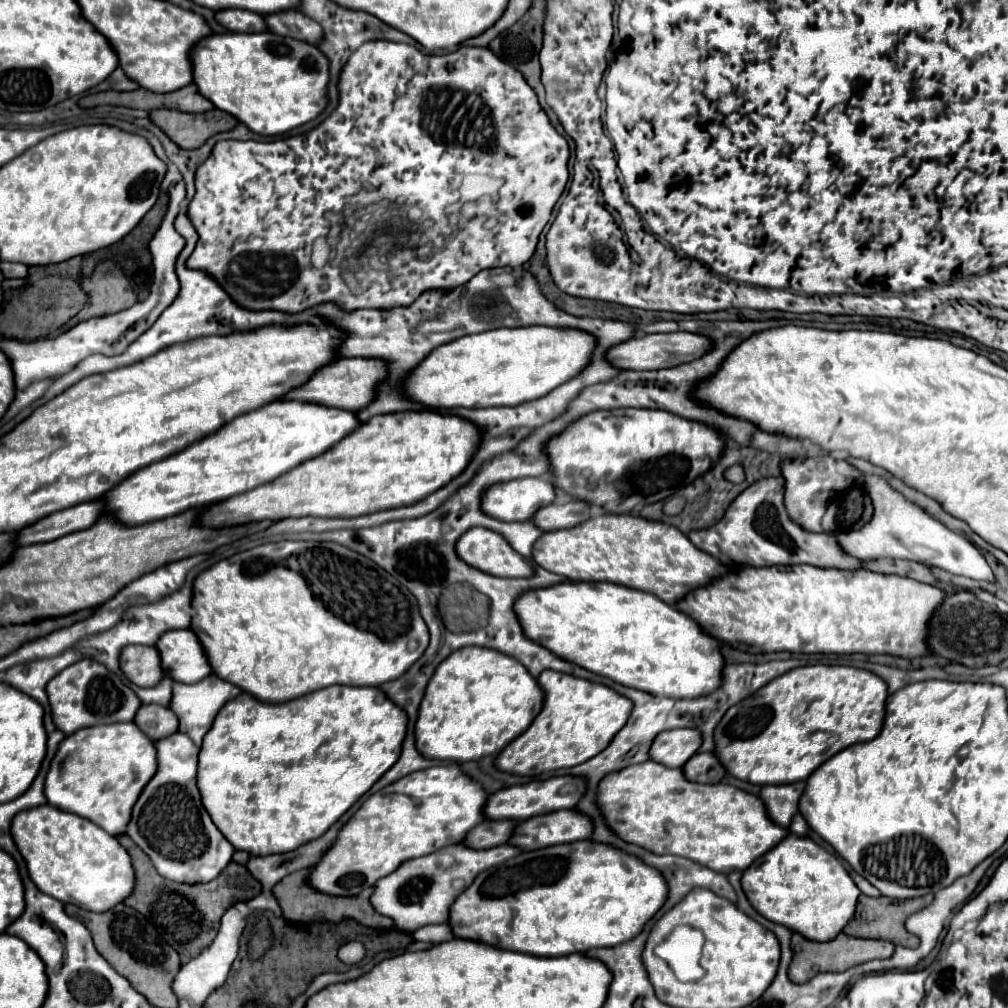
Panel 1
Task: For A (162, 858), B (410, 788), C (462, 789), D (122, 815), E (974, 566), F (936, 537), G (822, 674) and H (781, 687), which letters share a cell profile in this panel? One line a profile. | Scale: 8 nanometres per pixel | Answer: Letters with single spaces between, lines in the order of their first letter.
A
B C
D
E F
G H

